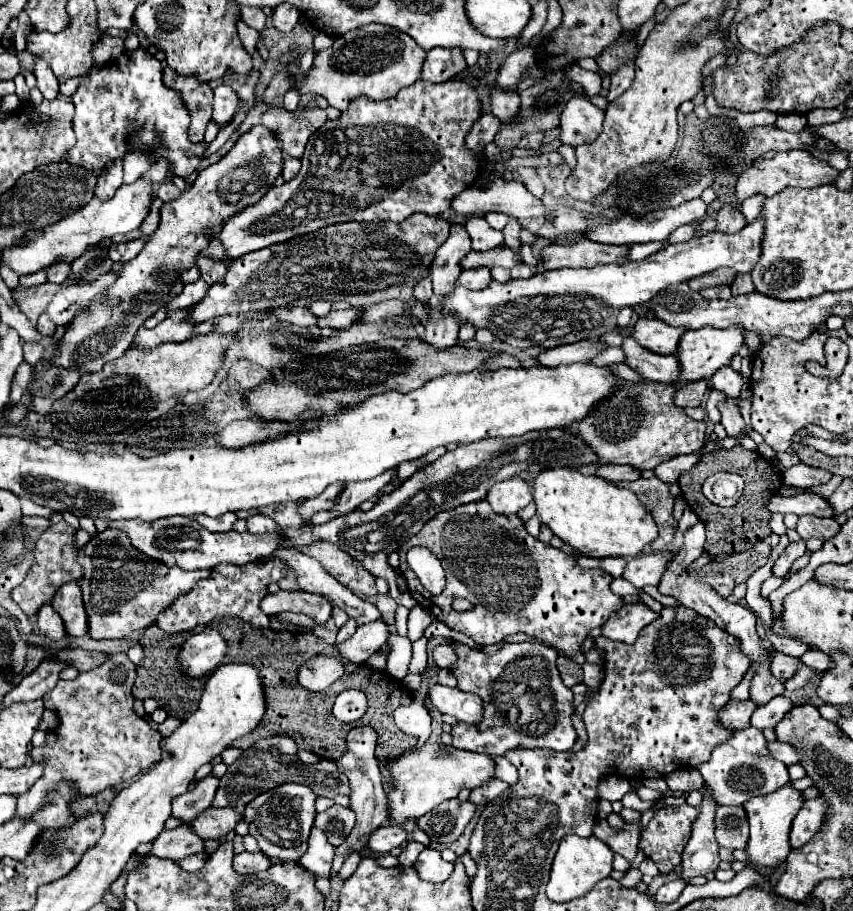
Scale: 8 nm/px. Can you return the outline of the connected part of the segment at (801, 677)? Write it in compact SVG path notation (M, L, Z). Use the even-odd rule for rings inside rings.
M803 663L799 665L799 671L785 683L785 687L787 689L791 689L791 691L795 691L795 689L801 689L805 683L807 683L807 679L813 675L813 673L817 673L817 671L813 671L813 669L809 669L809 667L805 667Z

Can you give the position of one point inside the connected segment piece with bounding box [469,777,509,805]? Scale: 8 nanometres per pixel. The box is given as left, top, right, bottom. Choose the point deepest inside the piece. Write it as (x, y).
(493, 787)

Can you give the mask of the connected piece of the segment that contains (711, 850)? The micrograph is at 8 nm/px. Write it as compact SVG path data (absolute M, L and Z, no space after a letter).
M703 785L703 801L699 805L699 817L693 821L691 839L681 855L681 873L679 877L689 883L693 877L703 877L719 867L719 845L715 841L715 811L717 801L713 799L711 789Z

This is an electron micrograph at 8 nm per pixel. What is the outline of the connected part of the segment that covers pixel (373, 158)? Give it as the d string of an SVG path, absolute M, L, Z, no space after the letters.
M457 79L437 85L429 81L417 81L381 103L357 99L357 103L349 105L349 111L341 113L339 119L327 121L309 137L305 153L301 157L303 167L295 179L273 185L259 203L249 205L245 207L245 211L233 215L233 219L227 219L223 231L217 235L225 257L233 261L251 251L259 251L263 247L283 243L291 237L345 221L397 223L413 213L435 217L449 213L451 201L461 191L477 183L479 167L483 165L479 157L469 155L469 151L465 149L465 135L479 119L479 115L481 111L475 89L469 83Z

